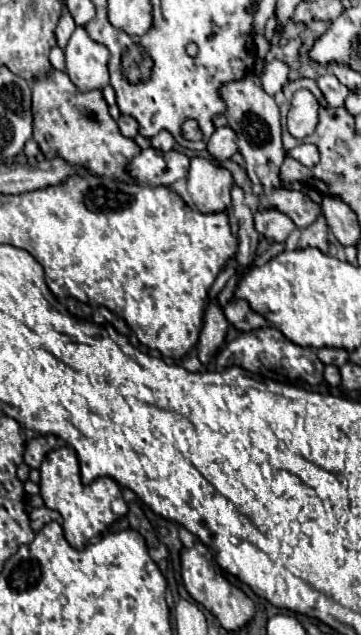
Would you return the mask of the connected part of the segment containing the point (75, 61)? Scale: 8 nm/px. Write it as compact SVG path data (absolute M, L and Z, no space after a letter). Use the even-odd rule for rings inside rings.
M76 26L66 48L66 72L80 90L102 90L108 86L110 52L104 44L94 42L84 26Z

